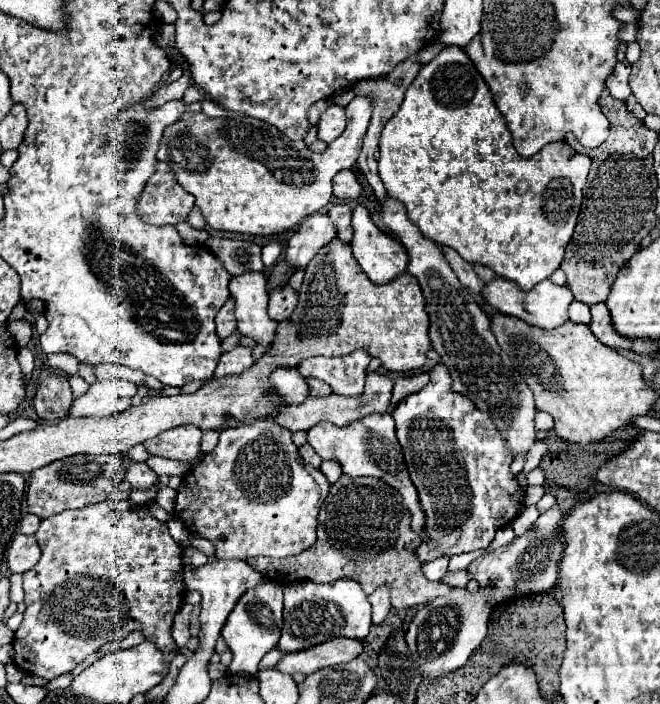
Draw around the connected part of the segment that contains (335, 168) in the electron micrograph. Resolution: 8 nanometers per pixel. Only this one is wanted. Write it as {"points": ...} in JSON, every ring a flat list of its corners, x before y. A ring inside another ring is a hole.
{"points":[[353,98,345,108,347,128,335,138,323,154,315,154,307,148,303,140,285,140,277,128,271,124,249,118,249,116,231,116,231,118,209,118,203,112,191,114,191,120,185,124,185,116,175,124,167,126,157,150,157,158,171,166,179,184,195,196,195,206,201,208,207,224,213,230,251,234,251,236,271,236,287,230,295,230,297,224,325,208,331,198,331,182,339,170,351,168,357,162,361,144,371,120,373,102,369,98]]}

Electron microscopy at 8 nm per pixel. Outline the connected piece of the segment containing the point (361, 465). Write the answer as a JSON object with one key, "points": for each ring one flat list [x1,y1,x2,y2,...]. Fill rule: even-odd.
{"points":[[373,414,373,416,365,416,349,426,335,426,331,422,319,422,317,426,313,426,308,431,309,444,315,448,315,452,323,458,323,460,335,460,341,464,343,474,347,476,373,476,373,478,381,478,385,480,389,486,393,486,395,490,399,490,399,494,403,496,405,506,411,510,413,514,413,530,423,536,423,522,425,522,425,514,417,502,417,490,409,480,409,472,403,460,403,448,397,442,395,436,395,420,391,414]]}

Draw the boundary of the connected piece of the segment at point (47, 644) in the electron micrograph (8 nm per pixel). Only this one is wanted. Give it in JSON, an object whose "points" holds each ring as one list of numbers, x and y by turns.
{"points":[[123,500,121,506,117,506,113,502,87,504,85,508,53,514,53,516,41,520,41,526,35,532,35,538,37,538,37,544,41,548,41,558,39,558,39,562,31,570,27,570,23,574,23,588,25,588,27,610,23,614,23,622,19,626,19,630,15,632,15,640,13,640,13,650,15,650,13,662,19,668,23,668,29,674,53,680,53,678,57,678,61,674,69,674,77,664,81,664,89,654,97,652,101,646,105,646,109,642,123,640,133,630,141,630,147,636,147,640,151,640,151,642,155,640,157,648,165,654,167,662,171,662,175,658,177,646,175,646,175,642,171,638,171,624,173,624,173,616,177,614,177,608,181,606,181,600,183,600,183,558,181,558,183,556,183,548,169,536,167,524,155,520,147,506,137,506,131,500]]}

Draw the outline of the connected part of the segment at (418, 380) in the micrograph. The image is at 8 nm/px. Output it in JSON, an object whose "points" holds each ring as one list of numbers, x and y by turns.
{"points":[[421,372,421,374,415,374,415,376,403,376,403,378,397,378,397,380,395,380,395,386,393,386,391,408,395,408,405,396,419,392,427,382,429,382,429,374,427,374,427,372]]}

